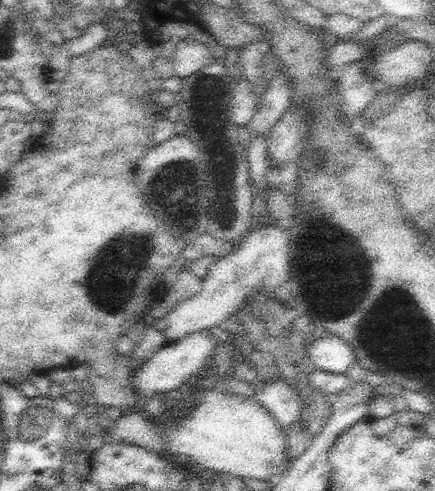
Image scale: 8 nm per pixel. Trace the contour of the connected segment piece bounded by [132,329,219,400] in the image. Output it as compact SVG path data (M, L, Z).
M202 329L161 348L146 360L146 364L134 370L132 385L138 391L140 400L151 398L154 394L175 392L192 374L204 373L218 344L210 329Z

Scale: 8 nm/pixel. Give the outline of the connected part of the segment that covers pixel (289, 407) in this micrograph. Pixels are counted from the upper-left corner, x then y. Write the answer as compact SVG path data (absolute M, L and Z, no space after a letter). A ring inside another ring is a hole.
M281 376L272 382L261 381L255 399L274 415L286 435L290 426L302 414L302 401L298 397L298 391Z

